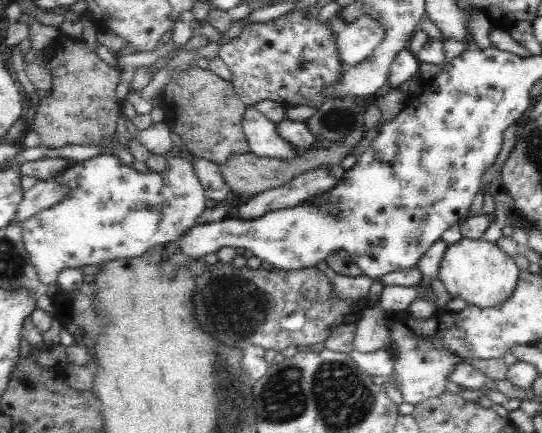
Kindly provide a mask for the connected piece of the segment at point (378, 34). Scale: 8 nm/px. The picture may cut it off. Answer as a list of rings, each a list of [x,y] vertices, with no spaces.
[[[361,16],[351,24],[339,25],[336,28],[336,37],[342,64],[352,68],[374,51],[384,37],[384,32],[376,20]]]

